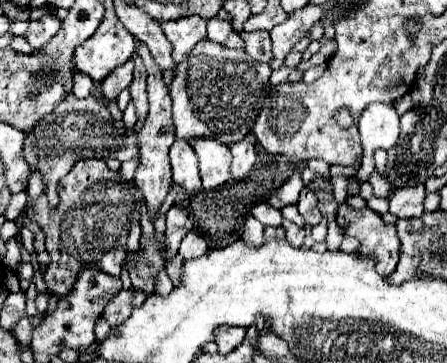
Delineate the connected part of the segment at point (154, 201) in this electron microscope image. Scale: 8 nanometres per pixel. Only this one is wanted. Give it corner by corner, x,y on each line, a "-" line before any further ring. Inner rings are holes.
143,42
137,44
135,50
141,60
145,62
147,68
147,94
149,94
149,114
147,120
143,124
143,128
139,130
139,144
141,144
141,156
139,156
139,166
135,172
135,186
143,192
145,202
147,202
147,210
151,220
155,220
169,188
171,188
171,166
169,166
169,148
175,142
175,124
173,124
173,116
171,116
171,96
169,96
169,88
163,84
163,76
161,76
161,68
155,64
153,56
147,52
147,46

